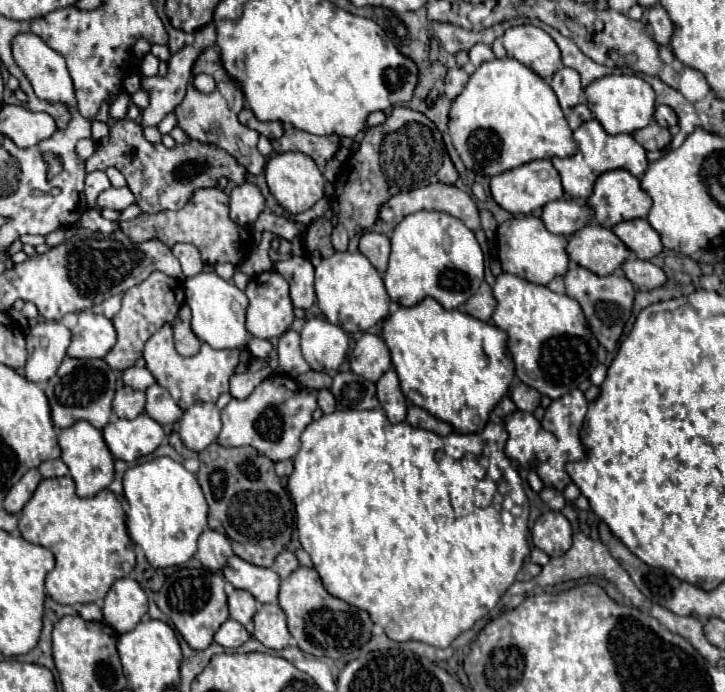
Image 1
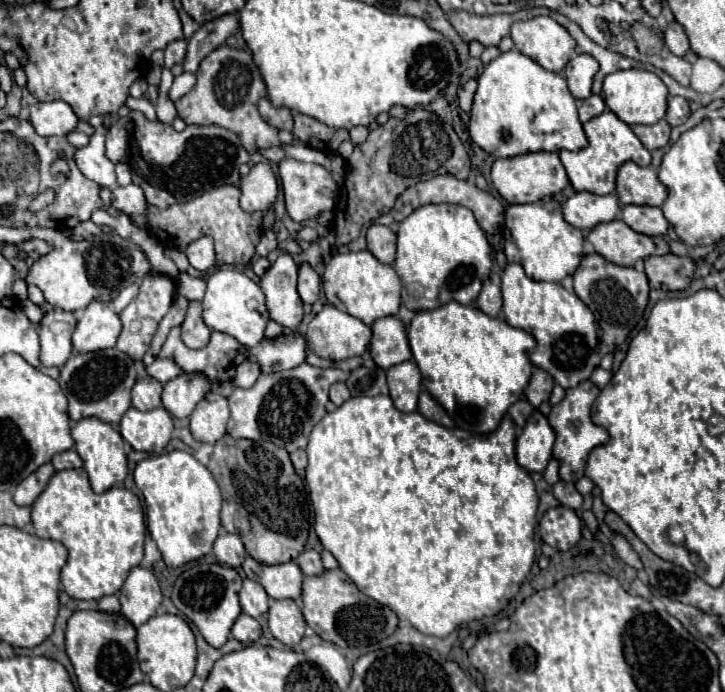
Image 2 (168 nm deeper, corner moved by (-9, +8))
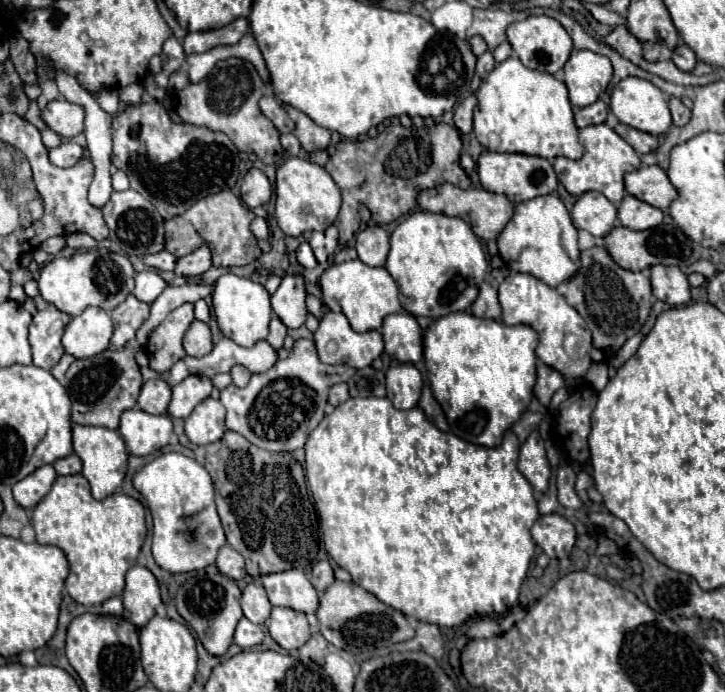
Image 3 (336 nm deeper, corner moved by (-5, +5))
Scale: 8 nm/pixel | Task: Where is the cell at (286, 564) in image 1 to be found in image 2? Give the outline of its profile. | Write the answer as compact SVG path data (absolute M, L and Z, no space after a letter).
M305 549L295 561L297 561L299 569L301 569L305 575L319 575L321 571L325 571L323 565L321 565L319 553L313 551L313 549Z

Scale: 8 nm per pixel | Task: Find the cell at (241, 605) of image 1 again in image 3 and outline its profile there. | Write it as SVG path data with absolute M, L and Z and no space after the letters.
M247 584L243 590L243 600L241 600L241 608L247 620L251 620L253 624L263 624L269 614L271 614L271 602L265 594L265 588L261 584Z

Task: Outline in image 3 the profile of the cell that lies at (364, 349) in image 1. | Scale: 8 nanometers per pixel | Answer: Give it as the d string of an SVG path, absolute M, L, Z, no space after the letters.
M401 312L383 320L381 328L385 340L385 354L399 362L419 362L423 358L423 328L417 318Z

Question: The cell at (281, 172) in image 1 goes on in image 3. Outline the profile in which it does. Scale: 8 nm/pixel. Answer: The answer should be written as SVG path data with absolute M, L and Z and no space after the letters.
M287 158L277 168L275 192L275 220L287 236L301 236L311 230L327 230L335 222L341 208L341 192L327 170L303 158Z

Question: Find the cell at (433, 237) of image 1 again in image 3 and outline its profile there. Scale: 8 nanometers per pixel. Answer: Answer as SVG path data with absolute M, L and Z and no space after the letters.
M425 210L413 212L397 224L391 234L391 250L385 268L399 286L403 308L413 316L427 316L433 320L467 310L490 270L483 246L469 224L461 218Z

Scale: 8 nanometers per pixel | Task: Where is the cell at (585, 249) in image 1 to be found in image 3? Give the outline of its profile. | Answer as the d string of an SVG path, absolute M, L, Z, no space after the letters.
M671 224L671 228L665 226L665 234L661 234L661 226L645 230L645 232L631 232L625 226L617 226L605 236L605 248L621 268L631 270L631 272L639 272L639 270L645 270L645 268L651 268L657 264L679 266L679 264L687 262L693 252L691 240L673 224Z

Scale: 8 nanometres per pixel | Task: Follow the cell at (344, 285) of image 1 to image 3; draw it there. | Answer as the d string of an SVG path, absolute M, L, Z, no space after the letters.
M349 260L327 268L321 276L321 290L325 306L333 312L341 312L355 332L379 330L385 316L401 312L399 288L391 274L385 268L371 268L361 260Z

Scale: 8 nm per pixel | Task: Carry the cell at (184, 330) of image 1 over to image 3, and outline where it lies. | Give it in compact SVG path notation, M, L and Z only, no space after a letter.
M195 320L185 338L183 338L183 348L187 352L187 356L205 356L213 350L213 340L211 340L211 330L205 322Z

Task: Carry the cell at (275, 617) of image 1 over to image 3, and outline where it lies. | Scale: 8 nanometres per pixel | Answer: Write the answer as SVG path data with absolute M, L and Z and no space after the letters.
M273 608L271 610L269 634L281 648L289 652L301 648L311 636L307 616L291 608Z

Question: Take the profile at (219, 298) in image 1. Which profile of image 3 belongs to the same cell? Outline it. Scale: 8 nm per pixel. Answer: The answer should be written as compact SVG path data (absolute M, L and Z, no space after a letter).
M223 274L215 282L215 290L213 290L213 314L217 318L221 332L239 346L245 348L255 346L257 342L265 340L269 334L269 320L271 320L269 294L259 282L253 282L251 278Z

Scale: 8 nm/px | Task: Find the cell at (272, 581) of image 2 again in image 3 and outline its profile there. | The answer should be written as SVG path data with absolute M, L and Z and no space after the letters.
M285 570L259 578L273 606L287 606L297 612L313 614L319 608L319 596L303 570Z

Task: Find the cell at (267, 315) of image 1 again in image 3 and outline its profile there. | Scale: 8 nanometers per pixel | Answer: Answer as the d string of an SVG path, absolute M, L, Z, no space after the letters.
M285 274L277 292L271 296L273 312L287 328L299 328L307 320L305 280L301 274Z

